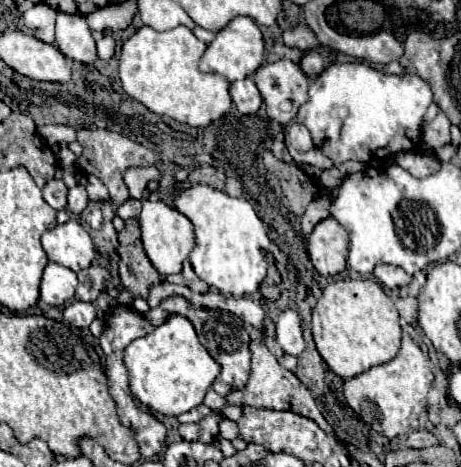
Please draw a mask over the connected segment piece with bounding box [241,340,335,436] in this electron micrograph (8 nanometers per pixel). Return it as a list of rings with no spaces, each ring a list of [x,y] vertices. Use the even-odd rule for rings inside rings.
[[[253,340],[251,342],[251,376],[249,376],[247,386],[241,392],[243,392],[243,404],[247,404],[247,406],[265,408],[265,410],[291,410],[291,412],[297,412],[297,414],[301,414],[301,416],[305,416],[309,420],[315,420],[321,428],[325,428],[331,436],[335,436],[331,426],[325,422],[323,414],[315,406],[315,400],[313,400],[311,392],[307,390],[307,386],[301,384],[301,380],[293,372],[285,370],[277,362],[277,358],[267,350],[263,340]]]

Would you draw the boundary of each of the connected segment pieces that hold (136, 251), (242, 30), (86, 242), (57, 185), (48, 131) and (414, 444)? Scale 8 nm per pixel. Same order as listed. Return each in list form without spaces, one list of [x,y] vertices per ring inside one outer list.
[[[129,218],[119,232],[118,272],[120,282],[135,298],[147,298],[149,288],[161,284],[161,274],[153,268],[141,242],[139,222]]]
[[[237,16],[207,46],[207,50],[205,50],[205,54],[203,54],[201,62],[199,62],[199,70],[201,72],[211,72],[211,74],[221,74],[229,82],[233,82],[233,80],[241,80],[241,78],[253,76],[253,72],[263,62],[265,62],[265,48],[263,48],[263,34],[261,34],[261,30],[257,28],[257,24],[251,18]]]
[[[73,218],[53,230],[47,230],[41,236],[41,244],[51,262],[67,266],[73,272],[89,268],[97,256],[89,232],[79,224],[79,220]]]
[[[49,180],[43,188],[43,198],[51,208],[63,210],[67,206],[67,186],[63,180]]]
[[[39,126],[37,132],[45,138],[49,146],[55,146],[59,142],[75,142],[75,130],[69,126]]]
[[[415,430],[407,436],[409,448],[427,448],[427,446],[435,446],[435,444],[441,444],[441,442],[427,430]]]

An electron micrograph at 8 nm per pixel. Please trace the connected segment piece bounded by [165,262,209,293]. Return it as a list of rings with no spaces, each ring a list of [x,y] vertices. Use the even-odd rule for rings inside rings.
[[[183,262],[183,270],[179,274],[169,274],[165,280],[171,282],[171,284],[187,286],[187,288],[191,288],[193,292],[197,293],[206,293],[209,290],[209,286],[193,272],[193,268],[191,268],[189,262]]]

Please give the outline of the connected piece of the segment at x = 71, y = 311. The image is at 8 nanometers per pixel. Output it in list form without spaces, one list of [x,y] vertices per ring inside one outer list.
[[[73,300],[65,310],[63,310],[63,316],[69,324],[73,324],[75,328],[87,328],[97,312],[95,312],[95,306],[93,302],[79,302],[79,300]]]

